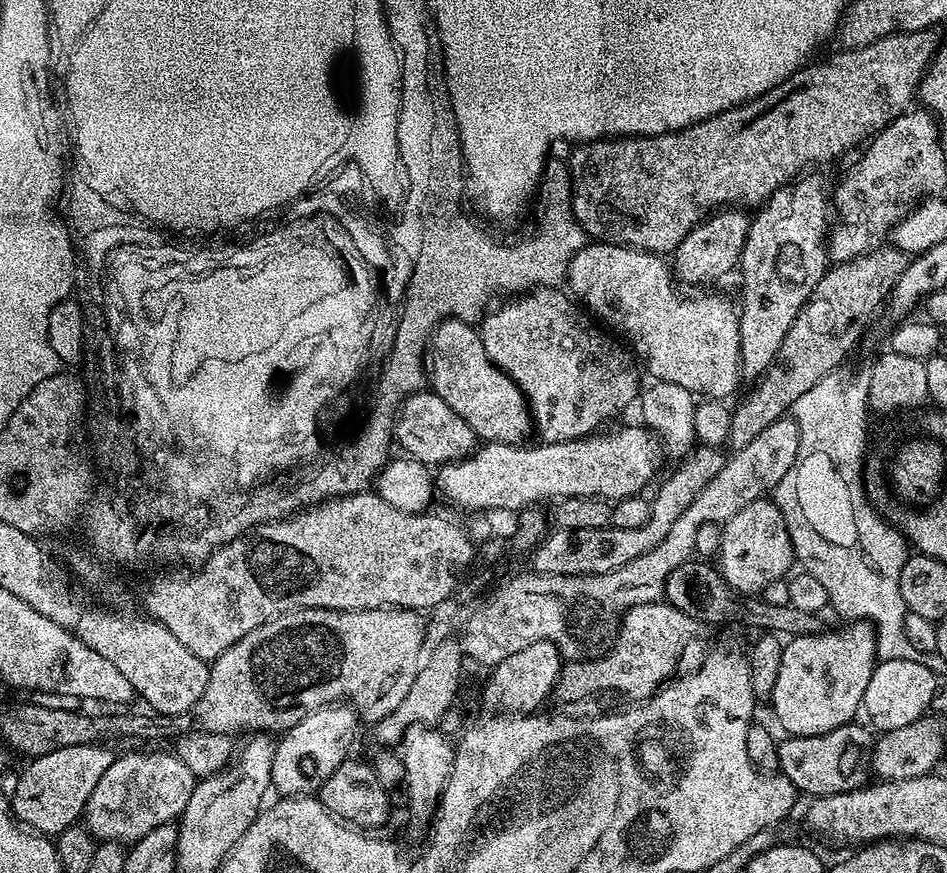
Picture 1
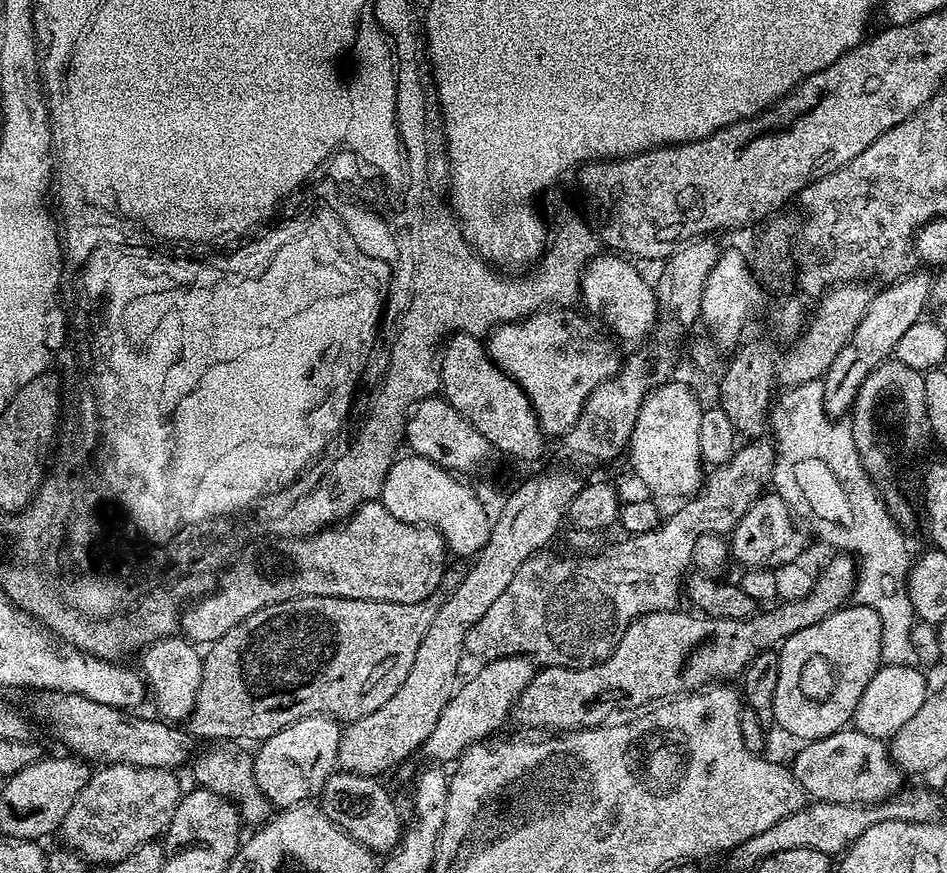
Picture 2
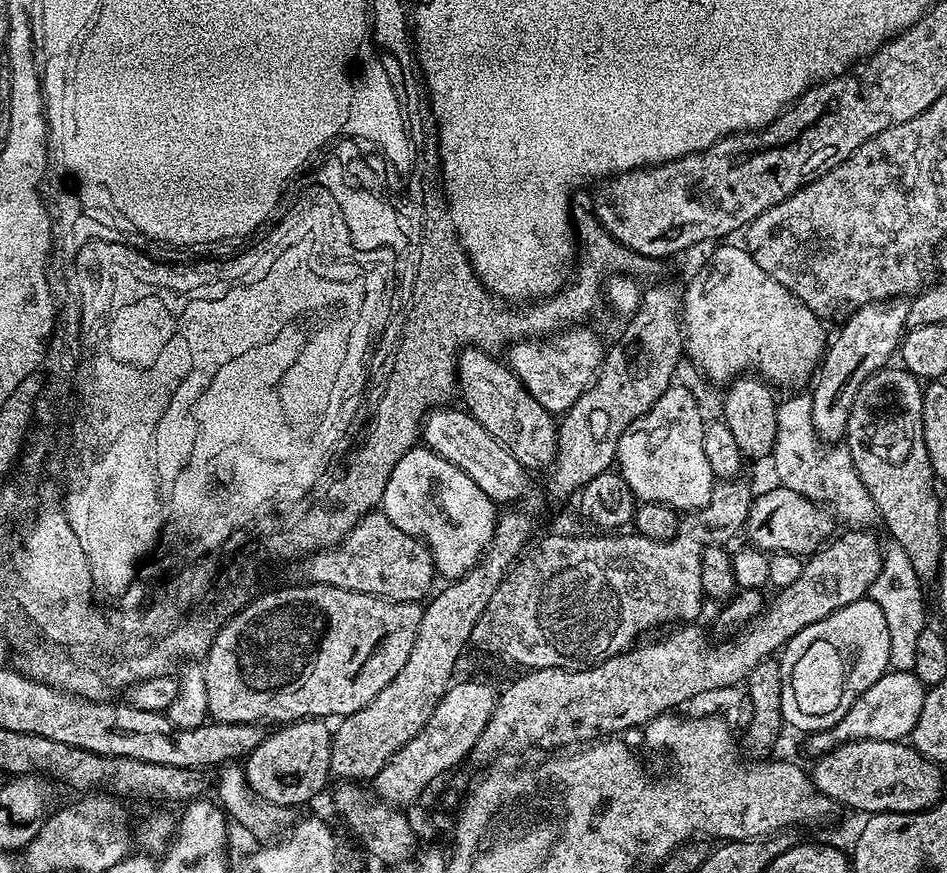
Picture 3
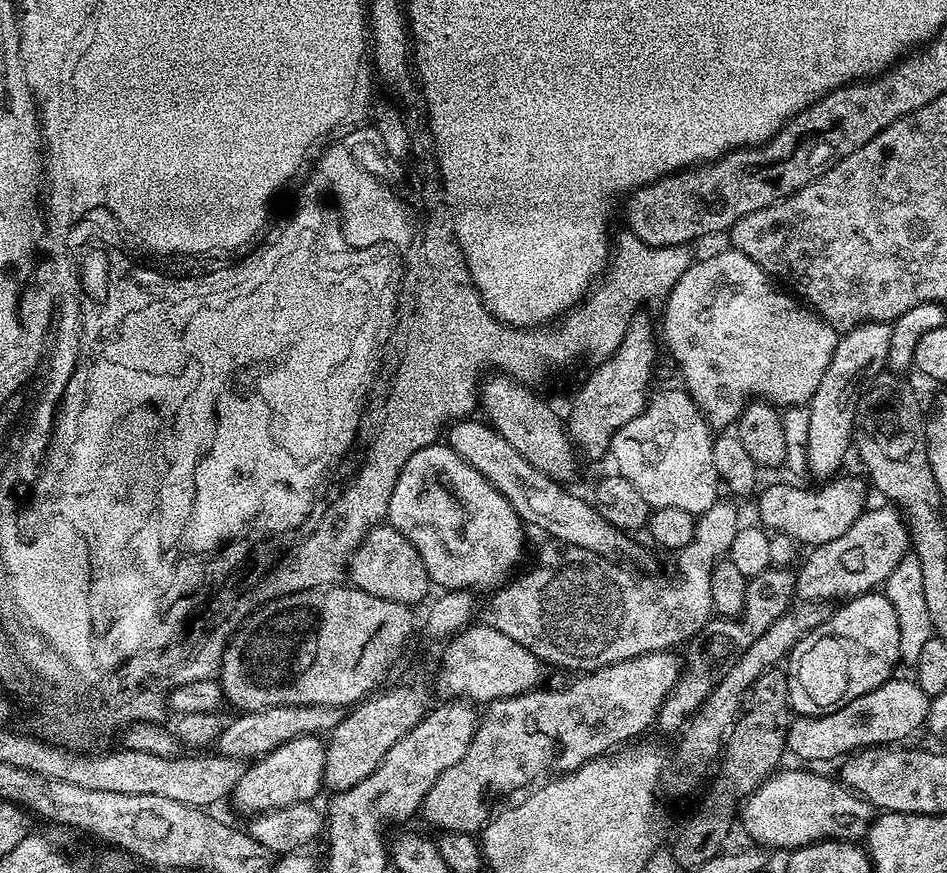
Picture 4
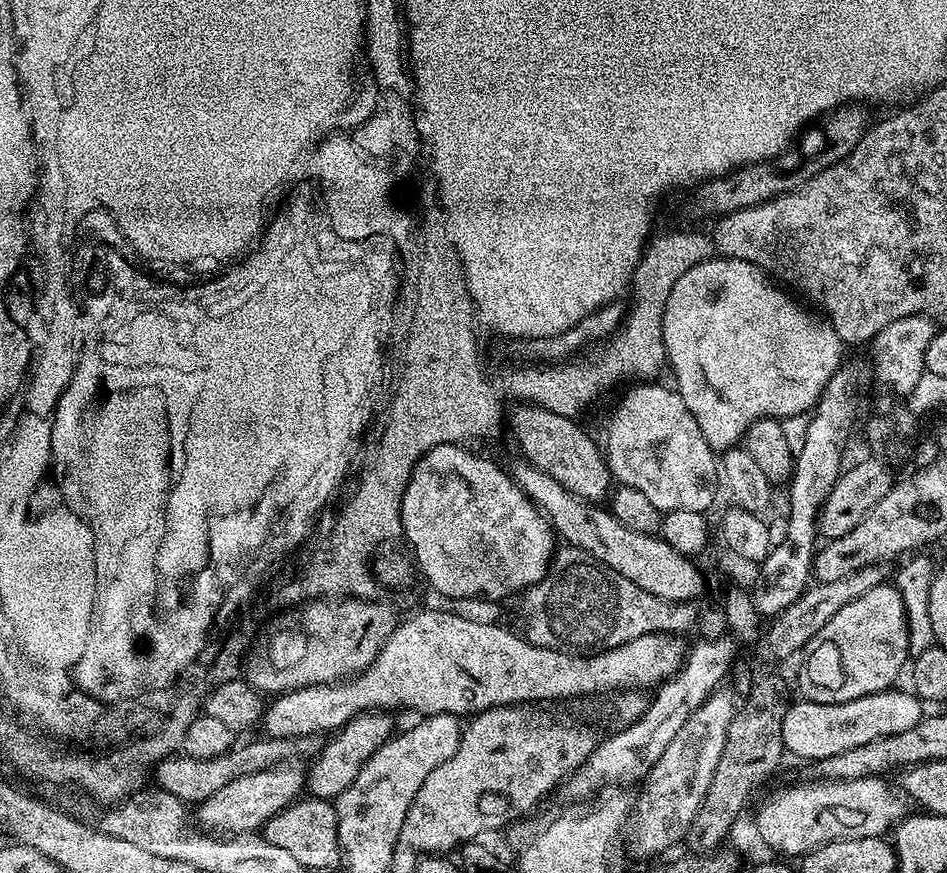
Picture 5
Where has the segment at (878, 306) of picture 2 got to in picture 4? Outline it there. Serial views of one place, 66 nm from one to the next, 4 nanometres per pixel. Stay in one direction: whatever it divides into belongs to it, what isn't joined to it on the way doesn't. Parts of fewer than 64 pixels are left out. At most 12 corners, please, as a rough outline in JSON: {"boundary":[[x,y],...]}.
{"boundary":[[892,326],[837,339],[806,405],[806,468],[827,482],[854,444],[868,368],[887,365]]}

